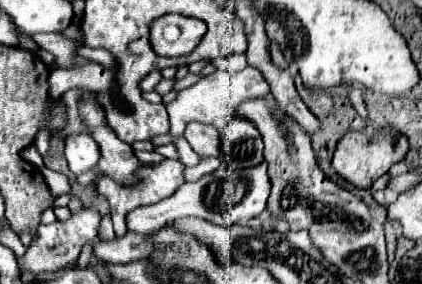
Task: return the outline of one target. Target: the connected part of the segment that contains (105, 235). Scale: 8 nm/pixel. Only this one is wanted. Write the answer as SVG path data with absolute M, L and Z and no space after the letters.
M110 215L102 218L99 227L98 237L101 241L108 241L115 238L115 232Z

